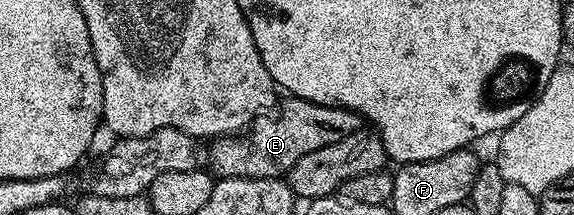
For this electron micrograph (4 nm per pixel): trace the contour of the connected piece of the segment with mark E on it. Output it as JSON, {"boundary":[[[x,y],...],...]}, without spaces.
{"boundary":[[[297,96],[285,101],[271,114],[257,116],[247,130],[235,136],[215,137],[206,148],[207,167],[220,178],[283,177],[298,158],[306,158],[306,154],[322,150],[322,146],[334,146],[334,142],[342,142],[342,138],[350,138],[350,134],[361,131],[362,117],[356,112],[306,102]]]}

